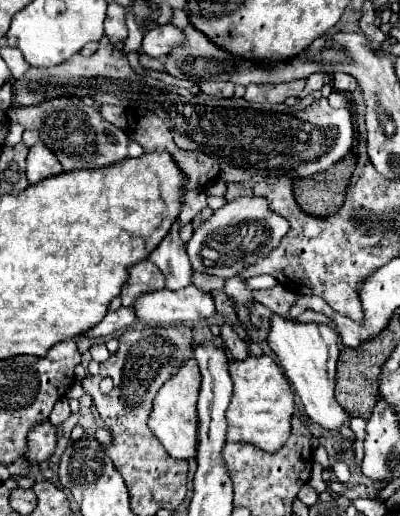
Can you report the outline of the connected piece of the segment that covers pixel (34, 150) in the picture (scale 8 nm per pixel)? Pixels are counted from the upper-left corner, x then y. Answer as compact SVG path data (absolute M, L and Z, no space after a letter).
M37 142L35 146L31 146L29 156L27 156L29 184L37 184L39 180L45 180L45 178L61 174L61 172L63 172L61 162L55 158L55 154L43 142Z

